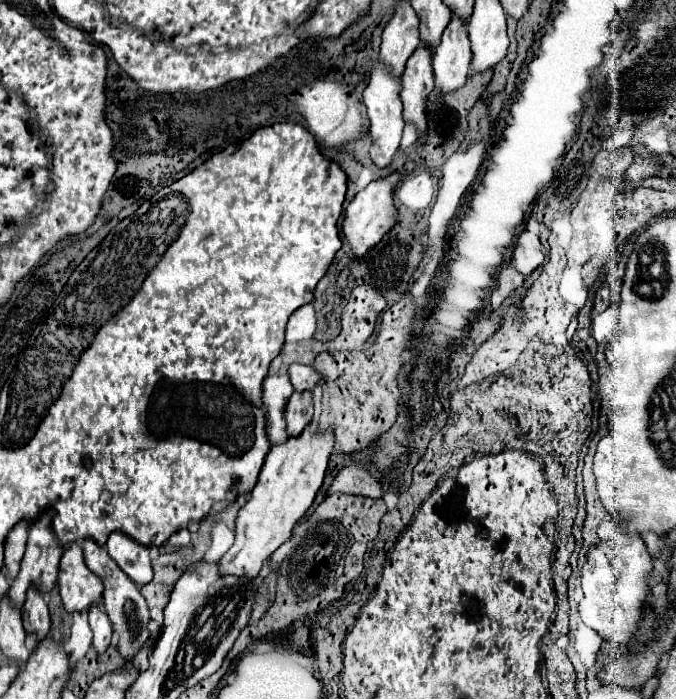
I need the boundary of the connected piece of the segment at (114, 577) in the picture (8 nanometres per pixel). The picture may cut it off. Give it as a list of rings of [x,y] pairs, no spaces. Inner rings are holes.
[[[84,539],[82,541],[82,549],[84,549],[84,559],[88,569],[98,575],[98,579],[104,583],[104,609],[112,621],[112,627],[118,635],[118,647],[120,653],[128,659],[128,663],[134,661],[134,655],[140,651],[140,647],[146,643],[148,639],[148,607],[144,597],[140,595],[138,587],[132,583],[132,579],[128,579],[128,575],[124,575],[124,571],[120,571],[120,567],[116,567],[116,561],[108,555],[106,547],[96,543],[94,539]]]

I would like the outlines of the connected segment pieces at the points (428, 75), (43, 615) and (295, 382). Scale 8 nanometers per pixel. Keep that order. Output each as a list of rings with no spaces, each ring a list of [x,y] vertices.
[[[420,45],[406,61],[402,73],[402,93],[404,119],[414,121],[418,133],[426,131],[426,97],[432,93],[432,51],[428,45]]]
[[[32,585],[26,593],[26,601],[22,605],[22,623],[24,623],[24,629],[36,633],[38,639],[44,639],[50,631],[48,605],[42,593],[36,589],[36,585]]]
[[[294,363],[294,365],[290,365],[288,375],[290,375],[290,383],[296,391],[310,391],[320,381],[320,375],[316,375],[316,371],[310,365]]]

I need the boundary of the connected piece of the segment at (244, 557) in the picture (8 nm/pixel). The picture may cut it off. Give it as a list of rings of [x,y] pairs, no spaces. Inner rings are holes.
[[[310,425],[298,435],[288,437],[284,443],[272,445],[266,461],[262,465],[258,483],[248,497],[246,505],[238,513],[236,521],[236,541],[230,551],[220,559],[222,575],[246,575],[256,577],[262,561],[270,557],[290,535],[298,519],[310,509],[328,469],[330,455],[334,451],[336,435],[332,429],[310,431]]]

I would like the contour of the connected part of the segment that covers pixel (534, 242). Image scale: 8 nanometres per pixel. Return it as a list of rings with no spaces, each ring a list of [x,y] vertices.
[[[524,229],[520,233],[516,245],[514,245],[514,265],[516,265],[516,269],[524,277],[528,277],[542,261],[544,261],[544,251],[542,251],[538,235]]]

